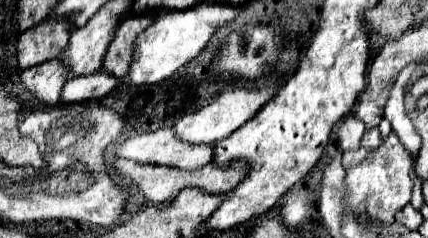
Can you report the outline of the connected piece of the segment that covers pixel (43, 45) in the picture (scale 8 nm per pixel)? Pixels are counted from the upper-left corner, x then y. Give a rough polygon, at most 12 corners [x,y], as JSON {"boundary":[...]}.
{"boundary":[[40,22],[16,40],[20,70],[66,46],[66,24]]}

